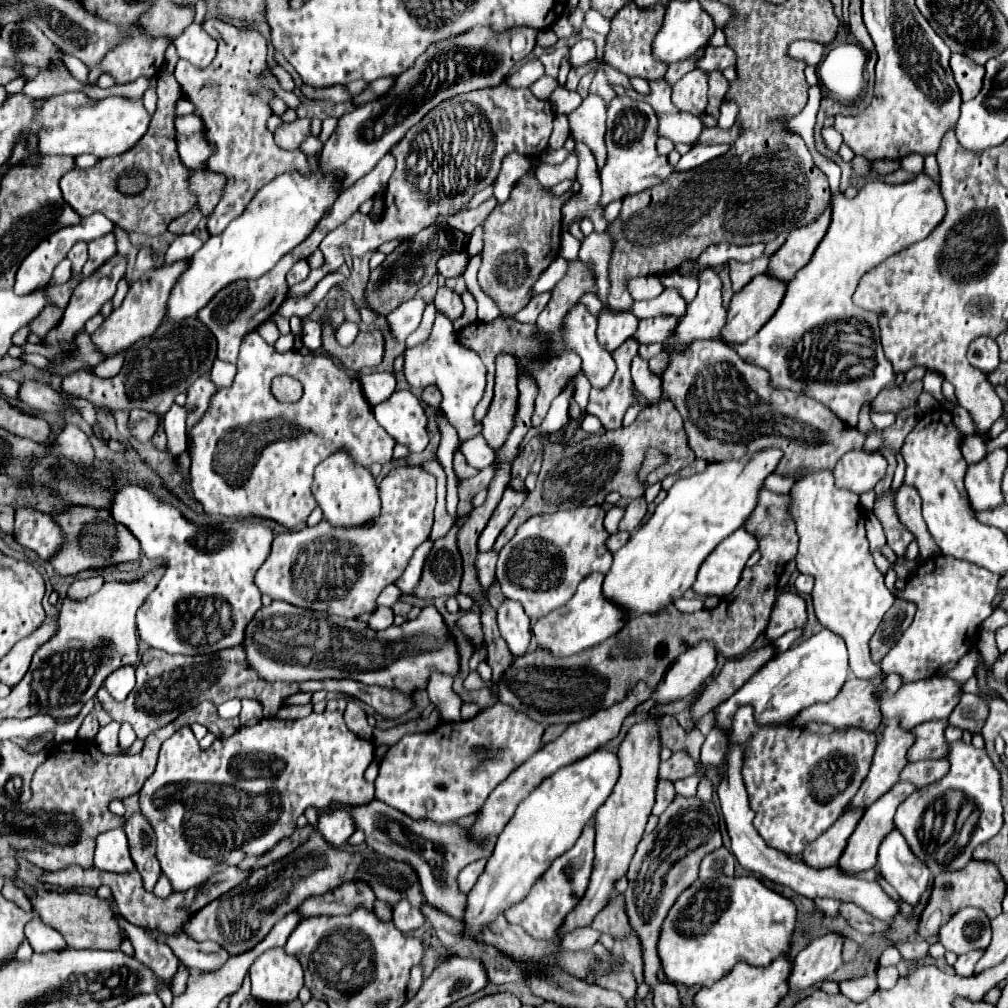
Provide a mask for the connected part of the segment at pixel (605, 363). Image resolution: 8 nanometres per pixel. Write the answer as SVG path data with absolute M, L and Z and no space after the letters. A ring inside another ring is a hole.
M576 303L564 319L564 343L570 351L582 357L582 369L594 389L604 389L614 377L616 363L612 353L602 349L596 341L596 317L580 303Z

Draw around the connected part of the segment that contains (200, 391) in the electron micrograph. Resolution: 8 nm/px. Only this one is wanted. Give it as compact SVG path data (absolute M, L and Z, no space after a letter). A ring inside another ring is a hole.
M204 373L190 389L188 389L188 401L186 407L190 411L188 415L188 429L192 427L192 423L196 423L196 419L200 419L200 415L206 411L208 407L208 399L212 397L212 391L216 391L216 387L212 385L212 381L208 379L208 373Z

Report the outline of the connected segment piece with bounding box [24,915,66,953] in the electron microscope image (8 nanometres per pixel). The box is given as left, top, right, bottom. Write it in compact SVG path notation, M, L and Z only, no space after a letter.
M36 915L28 927L26 927L26 939L30 941L30 945L34 947L36 953L48 953L48 951L60 951L66 947L64 937L60 937L60 933L52 927L48 927L46 923L40 921L40 917Z

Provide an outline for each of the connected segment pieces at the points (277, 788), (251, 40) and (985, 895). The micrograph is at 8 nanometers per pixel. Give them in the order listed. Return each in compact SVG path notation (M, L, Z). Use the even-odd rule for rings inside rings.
M346 697L330 699L322 715L312 713L294 721L266 717L252 727L238 729L232 737L218 737L206 751L200 751L190 727L178 729L162 743L156 771L140 789L140 809L156 831L158 861L174 891L198 887L210 875L224 871L224 867L238 865L250 851L252 855L268 851L278 841L292 835L296 817L310 805L324 809L334 801L368 803L368 799L374 799L374 785L364 779L364 771L374 759L374 745L346 727L346 703ZM236 761L258 761L258 777L252 781L242 777L236 769Z
M212 19L210 25L222 37L214 61L206 69L200 69L190 61L180 59L174 75L178 81L180 73L178 83L182 93L194 103L194 115L204 123L204 139L214 147L214 153L206 161L206 169L226 177L220 201L206 223L210 235L216 235L234 219L234 215L244 211L260 187L288 171L308 175L312 167L304 153L280 149L274 143L274 133L266 127L266 121L272 117L270 101L276 99L276 93L262 83L262 77L274 77L268 65L268 39L256 29L240 29L222 19Z
M972 861L972 863L968 863L968 867L964 867L964 871L938 875L934 879L934 889L932 889L930 901L920 917L918 933L922 937L938 933L942 923L948 921L948 915L952 915L952 911L958 911L960 907L968 907L968 905L980 907L990 919L994 919L996 915L1002 913L1004 895L1006 895L1006 885L992 861Z

